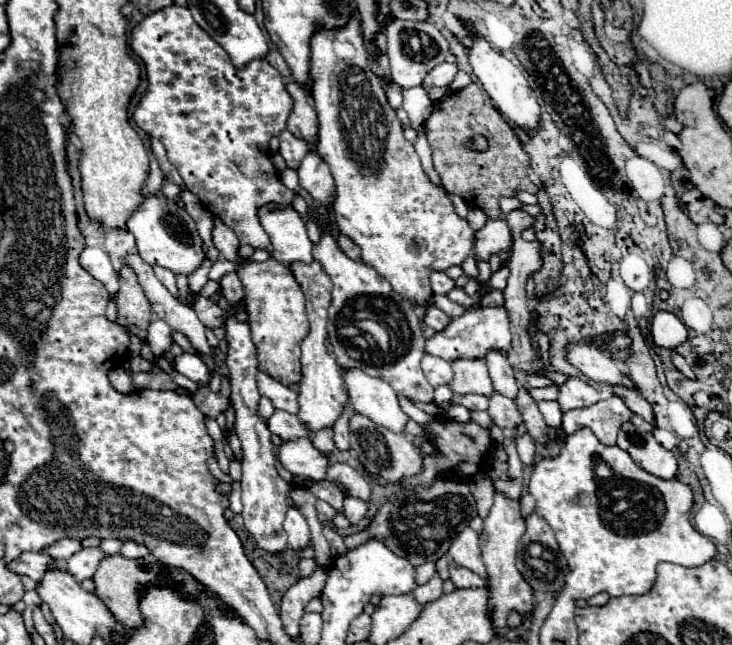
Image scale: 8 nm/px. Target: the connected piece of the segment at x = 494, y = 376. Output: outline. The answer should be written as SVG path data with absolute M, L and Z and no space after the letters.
M490 349L486 353L486 365L488 365L488 371L490 371L490 379L494 383L494 389L510 399L516 397L518 393L518 381L514 377L514 371L508 363L508 357L504 351L498 351L498 349Z

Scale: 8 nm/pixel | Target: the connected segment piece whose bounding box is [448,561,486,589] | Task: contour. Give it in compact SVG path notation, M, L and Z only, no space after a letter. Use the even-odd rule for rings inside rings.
M450 561L450 579L456 587L466 587L466 589L478 589L478 587L484 587L484 579L480 579L474 571L466 569L466 567L460 567L456 565L454 561Z

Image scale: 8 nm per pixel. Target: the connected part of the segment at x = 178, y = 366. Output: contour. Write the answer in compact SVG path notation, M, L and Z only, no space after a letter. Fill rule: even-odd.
M182 353L182 355L176 355L174 357L174 363L172 363L172 369L186 375L188 379L192 381L204 381L208 383L210 381L210 373L206 369L206 365L202 363L202 359L194 353Z

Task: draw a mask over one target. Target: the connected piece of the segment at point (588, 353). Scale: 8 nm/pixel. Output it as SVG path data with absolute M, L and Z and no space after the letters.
M574 343L574 347L566 347L566 361L580 369L588 379L594 379L598 383L604 385L622 383L624 377L622 365L586 343Z

